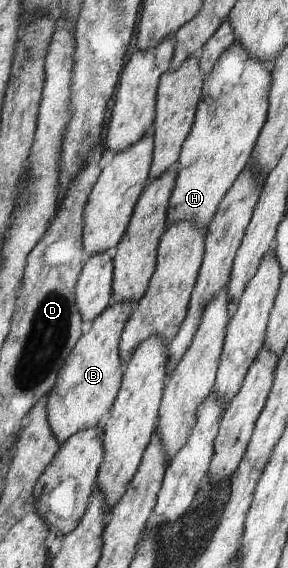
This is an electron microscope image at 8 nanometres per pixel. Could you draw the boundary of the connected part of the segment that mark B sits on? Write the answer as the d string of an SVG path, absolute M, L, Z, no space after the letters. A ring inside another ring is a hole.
M133 304L107 306L90 324L88 332L75 342L70 356L59 370L58 380L46 394L48 426L56 442L66 442L72 434L100 426L116 398L124 361L118 356L119 336Z

